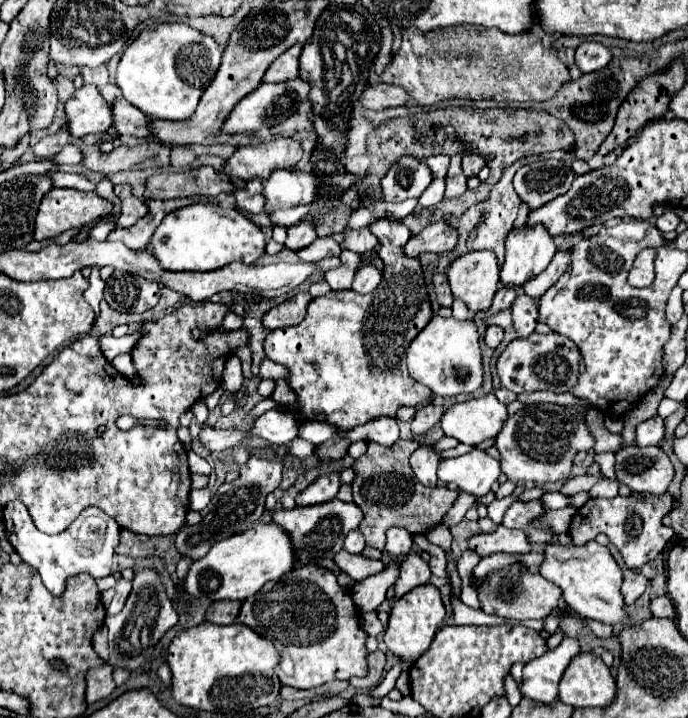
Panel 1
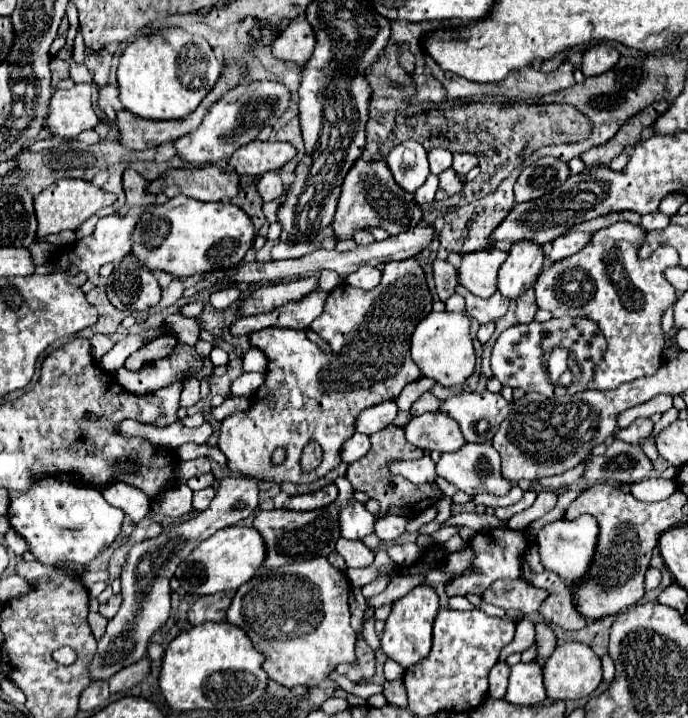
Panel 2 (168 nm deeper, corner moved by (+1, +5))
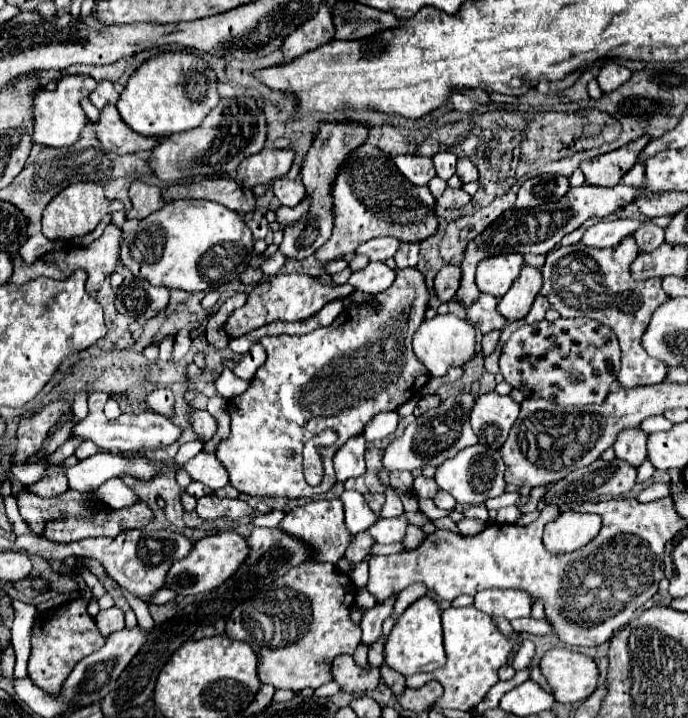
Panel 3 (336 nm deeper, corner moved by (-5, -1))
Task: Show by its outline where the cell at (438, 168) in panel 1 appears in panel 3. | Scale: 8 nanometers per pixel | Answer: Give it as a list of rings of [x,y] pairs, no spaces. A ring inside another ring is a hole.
[[[438,153],[438,155],[434,155],[432,157],[432,161],[434,161],[434,167],[436,167],[436,175],[440,177],[440,179],[450,179],[454,173],[456,173],[456,161],[458,161],[458,157],[454,155],[454,153]]]

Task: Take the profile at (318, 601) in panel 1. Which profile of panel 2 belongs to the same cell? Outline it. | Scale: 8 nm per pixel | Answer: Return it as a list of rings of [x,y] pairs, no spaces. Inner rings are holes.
[[[326,557],[284,565],[280,569],[262,567],[260,573],[256,573],[246,585],[236,591],[226,613],[226,621],[242,627],[250,635],[254,647],[266,655],[264,671],[270,679],[278,681],[284,687],[316,687],[326,679],[328,673],[336,669],[336,665],[356,661],[356,633],[350,627],[350,591],[352,587],[348,577],[336,571]]]

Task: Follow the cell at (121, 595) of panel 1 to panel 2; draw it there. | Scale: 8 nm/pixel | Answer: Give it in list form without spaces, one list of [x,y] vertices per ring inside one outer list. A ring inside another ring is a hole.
[[[118,593],[118,595],[112,595],[106,603],[100,605],[100,613],[102,613],[106,619],[112,619],[112,617],[118,613],[120,603],[122,603],[122,595],[120,595],[120,593]]]

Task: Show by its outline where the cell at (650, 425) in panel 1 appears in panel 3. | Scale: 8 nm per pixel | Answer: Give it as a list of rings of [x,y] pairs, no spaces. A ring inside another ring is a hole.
[[[638,427],[636,429],[624,429],[614,443],[616,457],[634,465],[634,467],[640,467],[648,455],[646,453],[646,439],[648,439],[648,435],[644,431],[640,431]]]

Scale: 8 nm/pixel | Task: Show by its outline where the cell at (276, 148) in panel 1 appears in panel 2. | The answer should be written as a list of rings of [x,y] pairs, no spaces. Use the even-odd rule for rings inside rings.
[[[256,139],[256,141],[240,147],[240,151],[236,151],[236,155],[232,155],[232,159],[228,159],[228,165],[238,175],[260,177],[266,171],[276,171],[276,169],[284,167],[294,155],[296,155],[296,149],[290,143]]]

